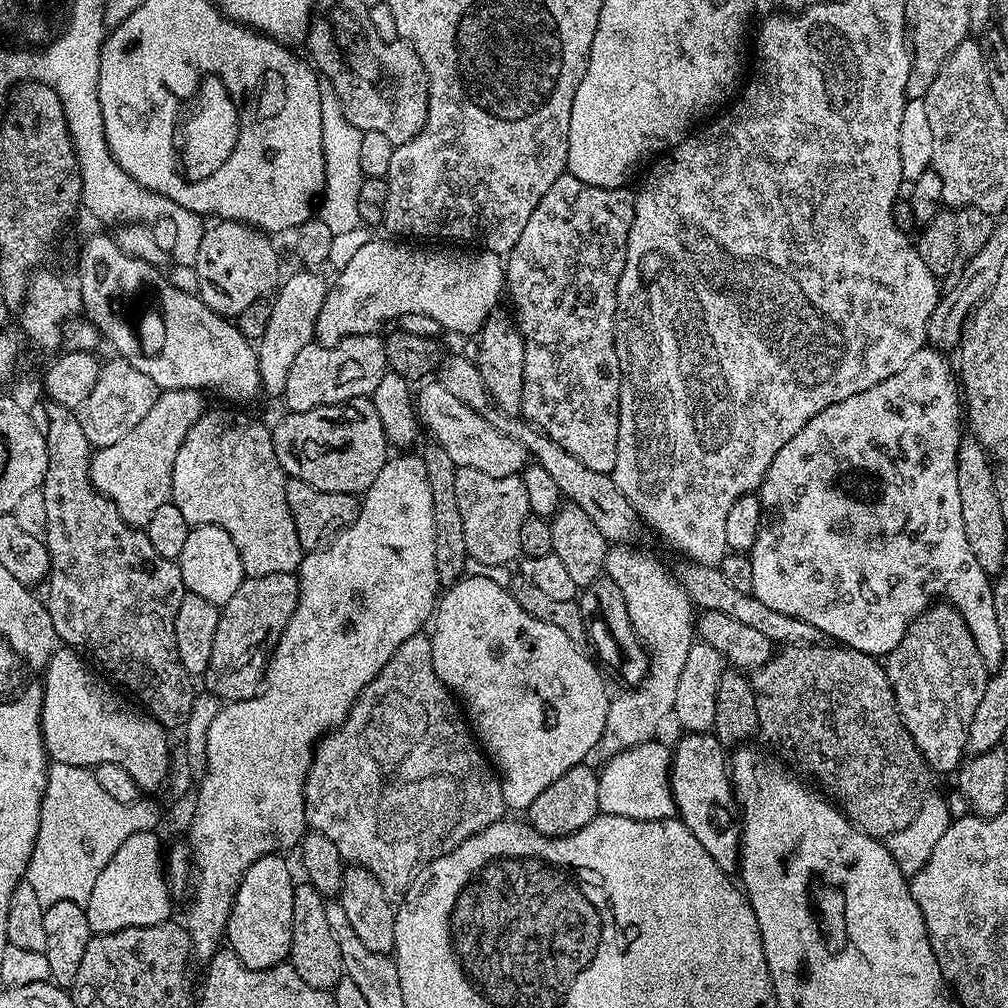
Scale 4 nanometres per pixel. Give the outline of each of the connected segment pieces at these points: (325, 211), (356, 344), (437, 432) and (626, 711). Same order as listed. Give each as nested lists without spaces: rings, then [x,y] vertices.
[[[321,91],[322,102],[322,150],[326,162],[324,190],[318,201],[318,218],[330,226],[333,236],[361,227],[358,214],[358,190],[362,190],[365,176],[362,174],[360,148],[364,133],[349,124],[336,93]]]
[[[379,335],[348,336],[336,344],[313,342],[307,344],[302,350],[298,350],[298,358],[294,358],[294,366],[290,366],[290,375],[286,378],[286,390],[282,403],[285,404],[288,412],[301,412],[314,410],[318,406],[327,404],[345,404],[347,400],[353,400],[359,396],[371,397],[375,386],[387,371],[389,367],[384,353],[384,342]]]
[[[428,383],[423,385],[425,388],[420,394],[418,392],[414,400],[419,423],[428,424],[432,431],[431,439],[440,444],[446,454],[450,454],[457,468],[482,470],[482,474],[490,474],[490,478],[520,476],[523,473],[530,463],[530,455],[522,442],[500,432],[486,417],[454,398],[441,384]]]
[[[632,546],[609,547],[604,563],[607,579],[622,590],[624,605],[636,636],[648,653],[648,672],[635,690],[624,690],[621,696],[611,697],[604,713],[604,733],[598,745],[605,757],[611,758],[628,748],[647,744],[664,719],[673,715],[674,693],[678,678],[686,666],[686,654],[694,643],[694,605],[679,579],[672,576],[652,556]]]

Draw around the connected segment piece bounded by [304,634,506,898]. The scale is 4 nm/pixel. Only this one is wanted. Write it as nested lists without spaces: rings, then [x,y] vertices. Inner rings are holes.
[[[417,634],[406,638],[406,642],[402,642],[402,646],[398,646],[394,658],[390,658],[390,662],[386,662],[386,666],[382,666],[382,670],[376,675],[374,682],[370,682],[366,686],[366,690],[362,690],[362,694],[354,702],[350,714],[340,723],[340,727],[333,728],[329,735],[323,737],[315,745],[312,765],[308,771],[308,777],[304,780],[304,813],[308,819],[307,827],[311,831],[326,834],[326,838],[330,838],[330,842],[334,842],[334,846],[338,846],[338,854],[342,854],[342,858],[349,865],[370,870],[370,874],[374,874],[374,878],[378,878],[378,882],[382,882],[382,890],[386,890],[386,894],[390,898],[403,897],[404,891],[412,885],[412,877],[416,875],[425,857],[437,851],[437,849],[435,850],[436,844],[442,843],[447,836],[454,835],[459,824],[459,839],[465,840],[486,830],[486,826],[505,819],[506,805],[499,775],[486,759],[471,727],[466,723],[461,705],[456,697],[448,691],[448,687],[438,678],[438,674],[434,670],[431,635]]]

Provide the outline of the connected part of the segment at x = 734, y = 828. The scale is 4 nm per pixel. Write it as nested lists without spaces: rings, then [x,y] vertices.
[[[689,732],[674,744],[672,754],[672,797],[678,819],[702,842],[706,854],[726,873],[740,867],[740,826],[736,794],[732,787],[730,760],[720,739],[712,732]]]

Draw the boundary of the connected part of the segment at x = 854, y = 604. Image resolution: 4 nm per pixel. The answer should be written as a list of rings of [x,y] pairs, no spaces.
[[[932,346],[919,348],[914,354],[914,358],[910,358],[910,362],[906,362],[906,366],[902,366],[902,370],[898,370],[898,374],[894,374],[890,378],[870,386],[870,390],[862,390],[834,406],[826,406],[826,410],[822,410],[822,414],[814,414],[814,418],[810,418],[806,422],[806,426],[802,426],[802,430],[798,430],[798,434],[794,434],[794,438],[790,438],[790,442],[786,442],[786,446],[782,446],[782,450],[778,450],[778,454],[774,454],[774,462],[770,462],[770,470],[766,470],[764,481],[762,481],[758,489],[760,497],[760,529],[758,530],[758,538],[754,542],[750,553],[750,559],[753,564],[753,588],[751,595],[756,596],[758,602],[766,602],[766,606],[770,606],[773,610],[782,610],[782,614],[790,614],[794,618],[802,618],[802,622],[810,622],[810,626],[814,626],[825,637],[833,636],[836,639],[833,641],[837,645],[853,648],[859,652],[864,652],[867,656],[875,656],[877,658],[887,657],[888,653],[894,650],[894,646],[898,646],[898,642],[902,642],[908,627],[930,607],[930,601],[933,598],[943,598],[962,614],[970,634],[974,634],[974,646],[978,646],[978,654],[982,654],[984,665],[988,669],[994,670],[1006,655],[1006,646],[1002,642],[1002,626],[998,626],[998,610],[996,609],[996,593],[993,581],[988,573],[982,570],[982,566],[978,566],[978,558],[974,558],[973,552],[970,551],[970,542],[966,542],[966,526],[962,526],[962,497],[958,495],[958,446],[962,439],[962,431],[960,432],[960,420],[962,424],[962,392],[958,387],[958,380],[954,375],[953,365],[951,368],[948,365],[947,358],[944,356],[947,355],[943,351],[937,350]]]

